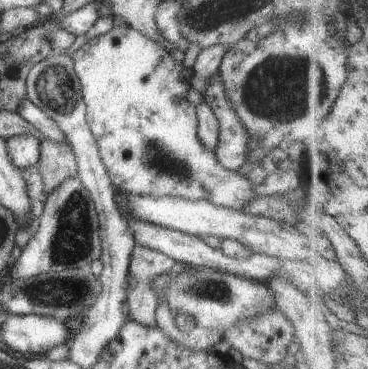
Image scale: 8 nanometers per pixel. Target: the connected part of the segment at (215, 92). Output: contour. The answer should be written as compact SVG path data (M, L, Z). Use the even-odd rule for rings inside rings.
M217 72L208 82L203 100L210 106L218 121L219 133L213 150L216 160L225 169L237 172L247 161L245 158L249 148L246 141L249 136L225 97L224 87L217 77Z

